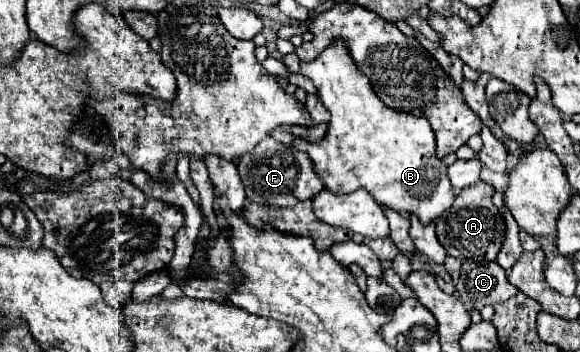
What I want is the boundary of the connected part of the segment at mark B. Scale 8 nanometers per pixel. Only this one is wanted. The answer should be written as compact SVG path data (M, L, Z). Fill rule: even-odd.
M335 42L317 60L307 64L305 76L313 80L321 102L331 112L329 132L319 144L311 144L307 140L295 138L293 146L297 150L303 150L311 158L315 166L315 174L319 174L327 190L331 190L333 194L351 194L359 188L365 188L381 206L391 208L397 214L403 214L405 218L417 216L423 224L435 222L447 208L451 208L455 200L455 192L447 178L447 164L443 164L443 160L435 156L435 134L427 118L403 114L387 108L375 96L369 80L359 72L343 42Z

